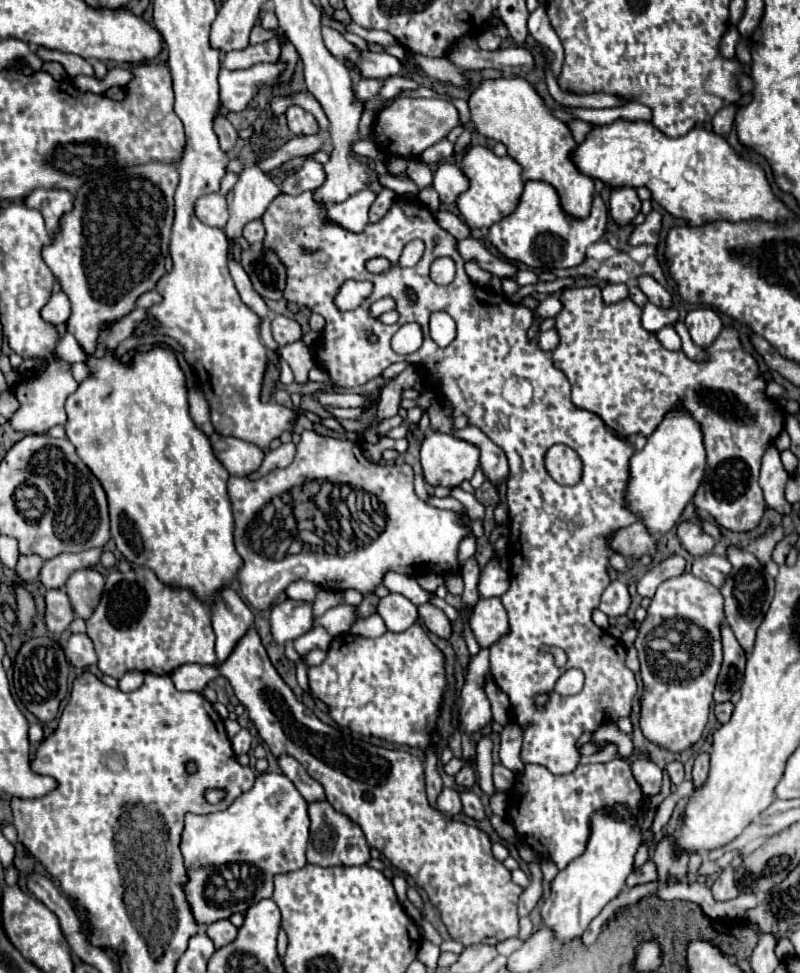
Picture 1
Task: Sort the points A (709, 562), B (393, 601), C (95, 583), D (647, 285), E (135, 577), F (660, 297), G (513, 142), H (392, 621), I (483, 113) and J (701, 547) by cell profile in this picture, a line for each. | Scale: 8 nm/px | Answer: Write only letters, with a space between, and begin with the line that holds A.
A
B H
C
D F
E
G I
J

